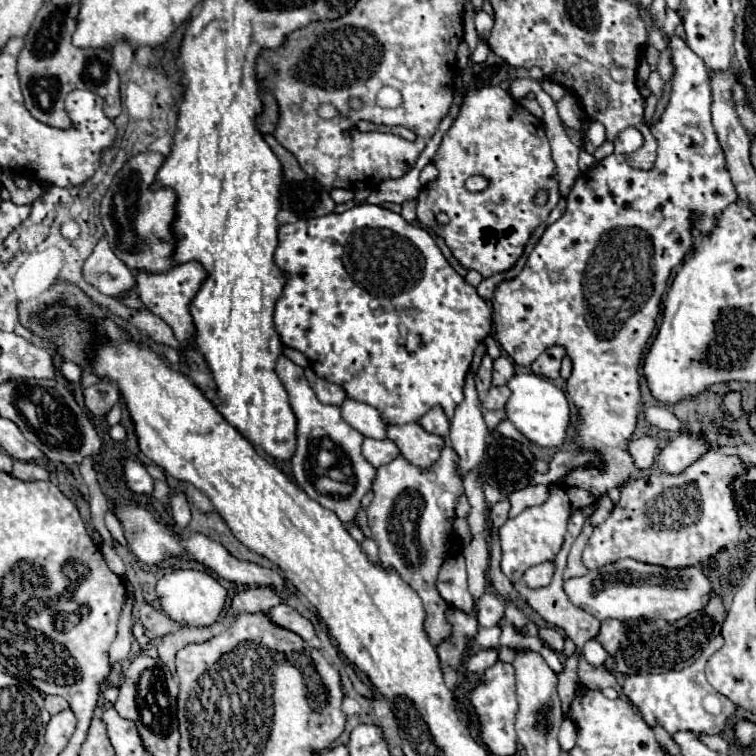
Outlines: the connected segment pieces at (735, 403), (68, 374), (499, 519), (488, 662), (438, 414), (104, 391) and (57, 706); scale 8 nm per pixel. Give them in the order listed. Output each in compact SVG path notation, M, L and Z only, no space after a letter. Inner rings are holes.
M726 392L722 398L722 408L724 408L724 414L728 414L732 420L738 420L744 414L740 392Z
M64 362L59 368L60 374L69 382L78 382L81 378L82 368L73 362Z
M502 500L491 506L489 511L489 519L495 528L500 528L508 520L508 511L510 510L510 502Z
M480 650L476 654L470 654L464 658L464 666L468 672L484 672L498 660L498 650Z
M434 406L430 408L422 418L420 418L420 424L432 432L432 434L440 434L440 436L448 436L448 426L450 426L450 420L448 416L444 414L444 410L440 406Z
M100 380L84 388L84 402L86 408L92 412L92 416L106 416L118 398L120 392L108 380Z
M46 696L44 700L46 700L46 708L50 714L58 714L68 708L68 702L62 696Z

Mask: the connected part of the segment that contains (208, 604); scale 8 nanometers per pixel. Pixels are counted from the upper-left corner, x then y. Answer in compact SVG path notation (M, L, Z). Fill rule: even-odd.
M192 568L164 574L156 584L156 594L160 598L162 610L172 620L176 620L180 626L194 626L194 628L210 628L222 614L228 598L226 588L214 576Z

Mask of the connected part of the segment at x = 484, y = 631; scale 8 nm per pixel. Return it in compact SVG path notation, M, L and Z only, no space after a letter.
M492 626L492 628L480 628L478 634L476 634L476 642L482 646L482 648L494 648L498 646L498 640L500 640L500 626Z

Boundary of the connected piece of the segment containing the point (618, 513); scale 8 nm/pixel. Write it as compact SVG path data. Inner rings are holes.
M710 450L704 458L700 458L700 462L688 466L684 474L650 474L626 482L620 490L620 500L612 514L602 524L594 526L594 532L582 554L586 568L596 570L620 558L636 558L640 562L656 562L660 566L698 566L716 556L718 550L736 546L746 536L740 528L732 480L742 474L746 474L746 466L740 456L726 456L722 452Z

